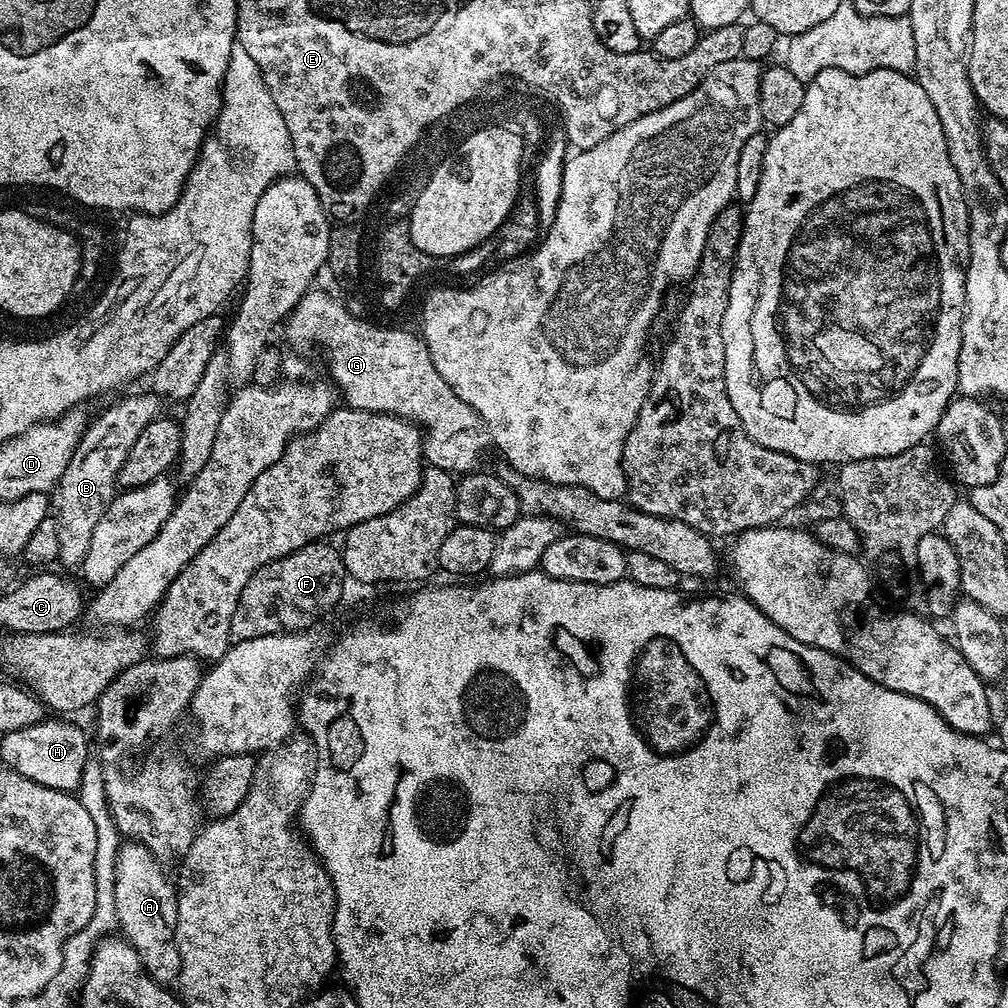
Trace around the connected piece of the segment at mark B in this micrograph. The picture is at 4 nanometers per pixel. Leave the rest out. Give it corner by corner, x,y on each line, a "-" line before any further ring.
155,395
128,396
112,404
96,421
89,423
78,442
54,492
54,519
58,526
59,567
83,569
84,559
90,551
90,537
94,526
106,514
110,502
118,495
120,471
134,447
134,441
152,420
161,415
161,401

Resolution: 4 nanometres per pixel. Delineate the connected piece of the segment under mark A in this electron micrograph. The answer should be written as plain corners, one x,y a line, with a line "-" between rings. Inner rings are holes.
135,842
121,843
114,864
114,877
112,892
114,900
112,906
117,910
118,932
128,945
138,954
138,958
144,967
144,973
151,980
171,989
180,983
180,971
182,970
182,958
176,945
176,923
178,922
177,891
164,874
163,865
148,848

